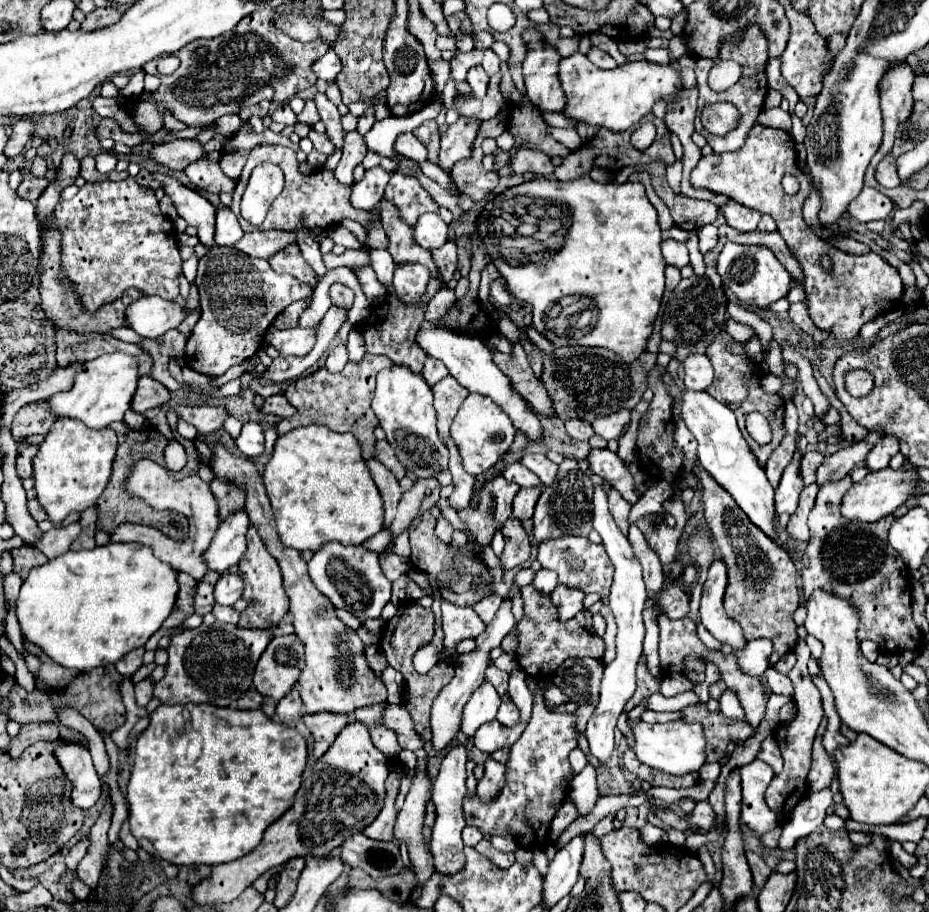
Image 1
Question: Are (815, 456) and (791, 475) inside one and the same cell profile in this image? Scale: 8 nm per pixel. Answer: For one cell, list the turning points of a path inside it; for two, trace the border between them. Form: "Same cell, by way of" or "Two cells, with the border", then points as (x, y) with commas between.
Two cells, with the border (806, 486), (804, 484), (802, 475), (800, 474), (800, 460), (803, 458), (803, 455), (806, 453), (807, 449)

